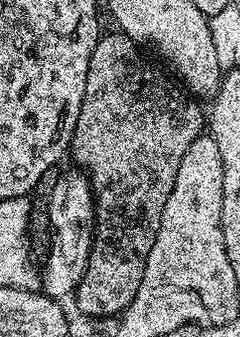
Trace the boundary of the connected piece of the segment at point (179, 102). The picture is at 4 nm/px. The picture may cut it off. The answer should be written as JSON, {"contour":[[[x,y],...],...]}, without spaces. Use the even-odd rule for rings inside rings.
{"contour":[[[103,33],[96,48],[92,48],[92,60],[88,60],[88,80],[84,84],[84,100],[69,148],[78,165],[75,167],[88,172],[94,192],[95,216],[94,247],[74,299],[79,315],[111,319],[121,316],[128,304],[132,304],[136,292],[140,292],[148,252],[152,252],[164,204],[168,204],[172,184],[176,184],[180,160],[184,160],[184,152],[188,152],[195,140],[204,134],[204,110],[198,107],[201,105],[189,93],[179,89],[169,77],[166,79],[142,55],[145,53],[138,43],[124,33],[113,33]]]}

